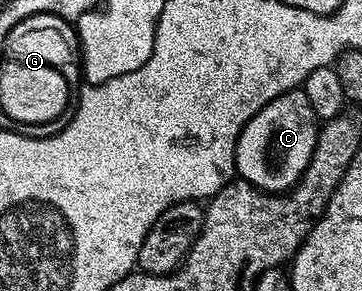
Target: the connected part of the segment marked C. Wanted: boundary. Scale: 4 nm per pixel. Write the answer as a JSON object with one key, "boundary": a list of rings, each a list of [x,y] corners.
{"boundary":[[[303,90],[283,92],[278,98],[269,100],[268,105],[258,110],[240,131],[235,175],[269,194],[283,194],[295,188],[310,166],[320,130],[321,125],[307,94]]]}

